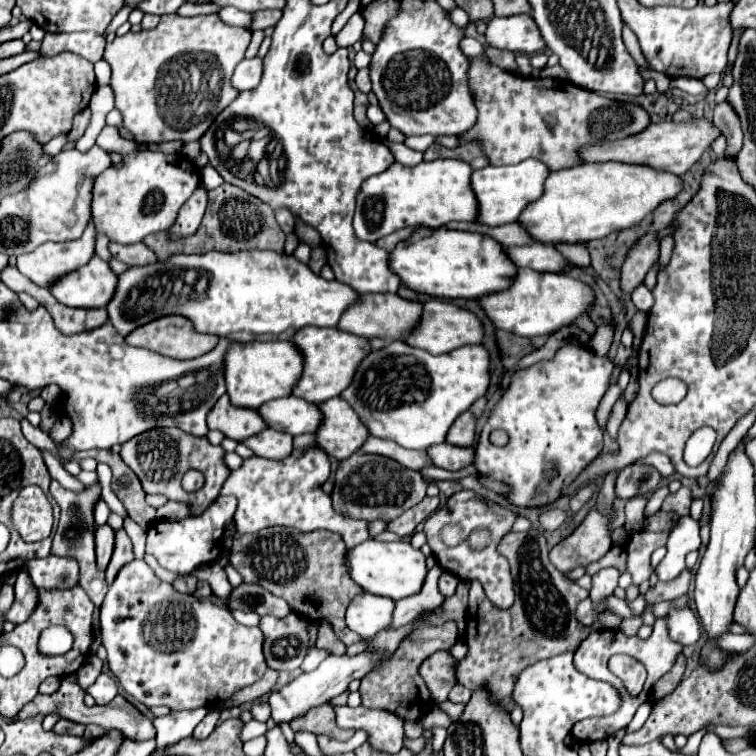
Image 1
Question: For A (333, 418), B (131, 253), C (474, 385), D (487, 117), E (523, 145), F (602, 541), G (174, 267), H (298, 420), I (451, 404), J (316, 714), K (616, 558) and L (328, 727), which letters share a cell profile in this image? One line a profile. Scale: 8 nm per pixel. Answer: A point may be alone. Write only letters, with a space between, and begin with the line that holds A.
A
B
C I
D E
F
G
H
J L
K

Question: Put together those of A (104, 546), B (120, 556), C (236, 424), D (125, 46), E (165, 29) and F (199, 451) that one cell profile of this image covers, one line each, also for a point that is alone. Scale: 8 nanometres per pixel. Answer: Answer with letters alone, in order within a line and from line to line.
A
B
C
D E
F

